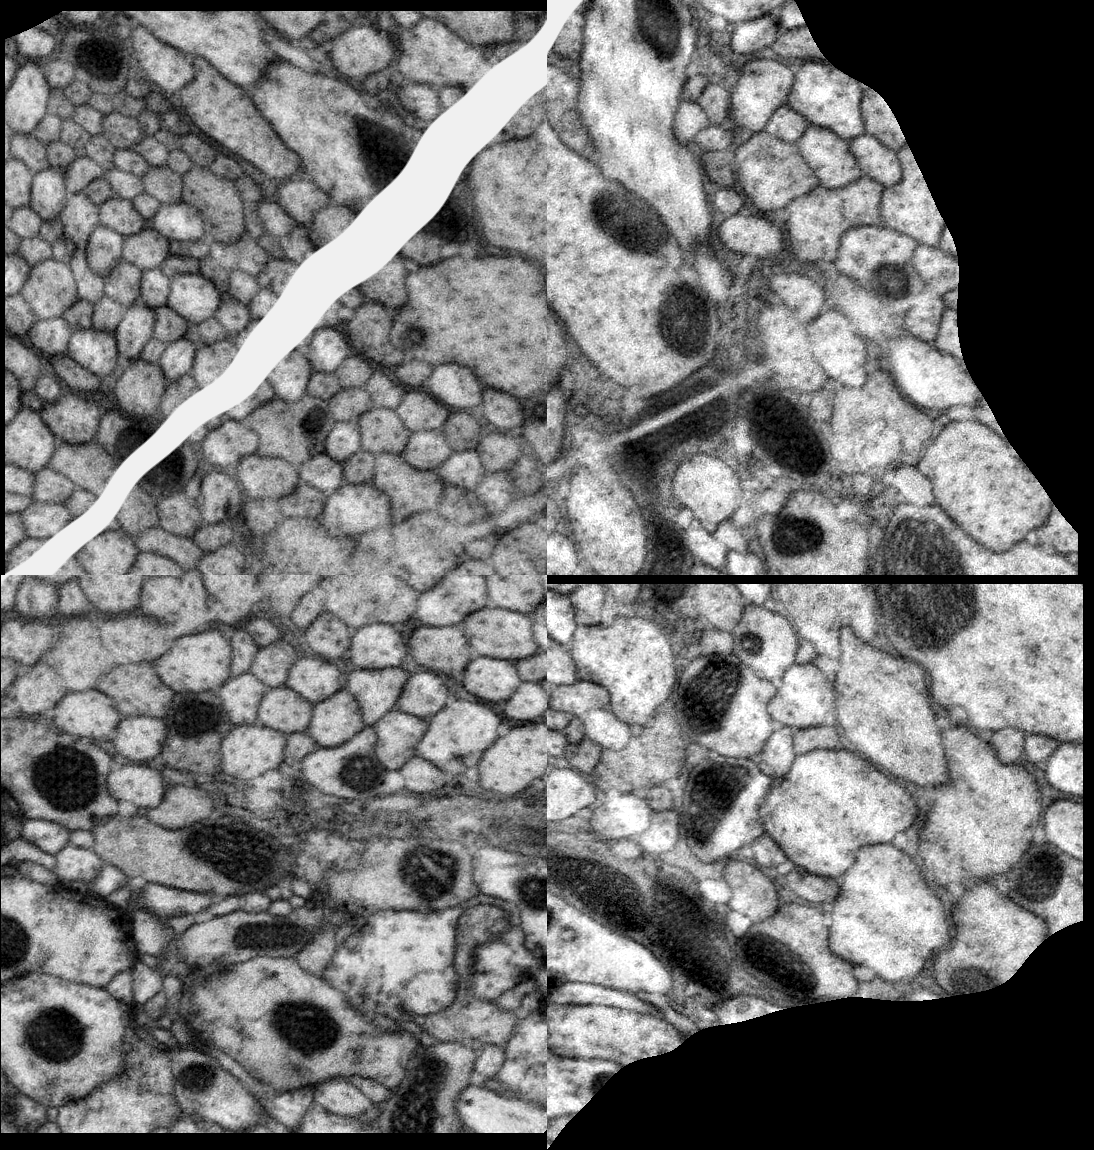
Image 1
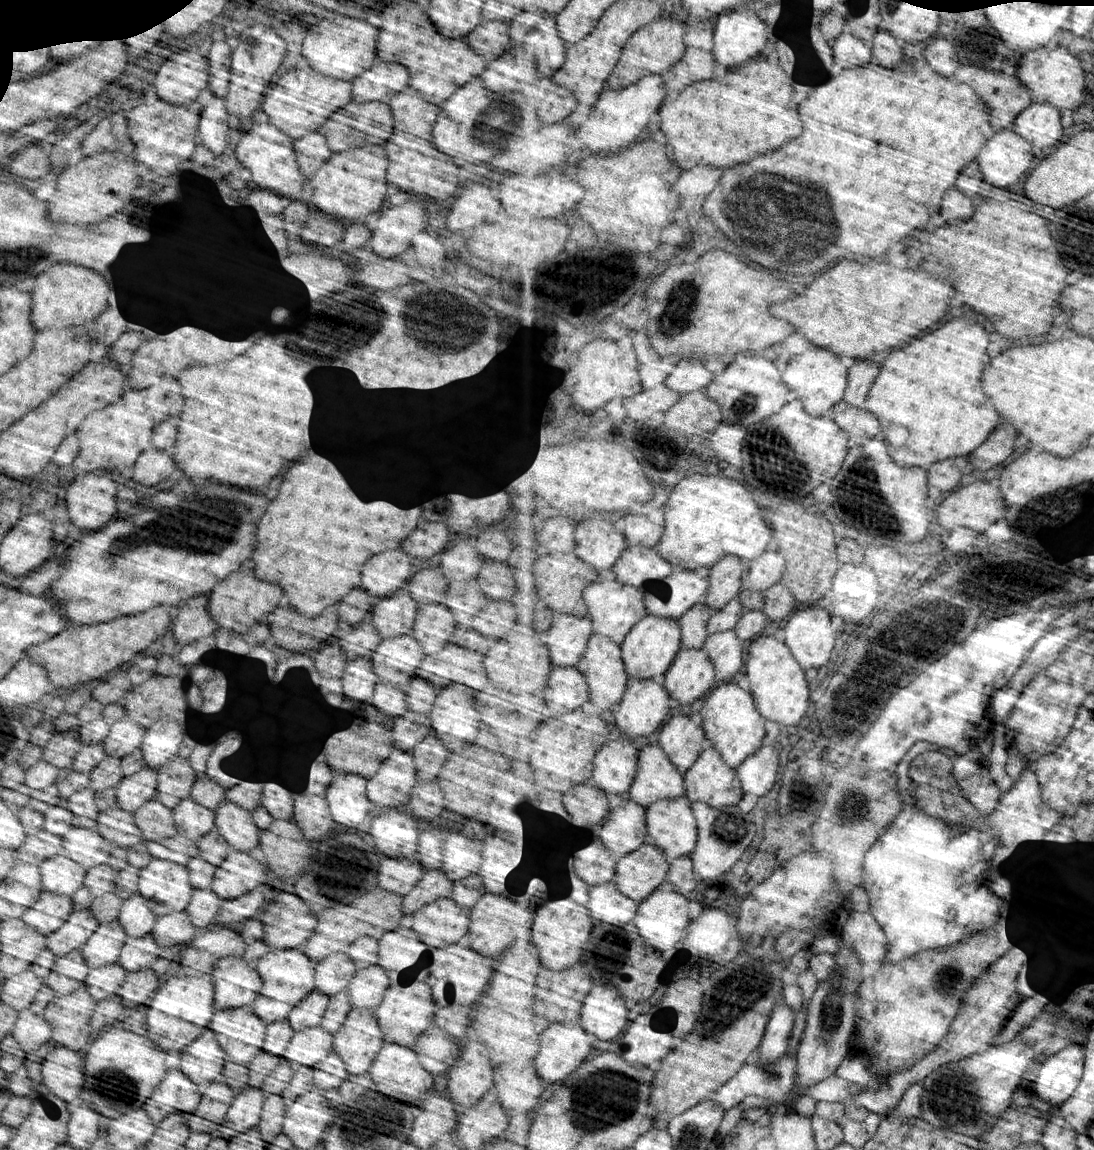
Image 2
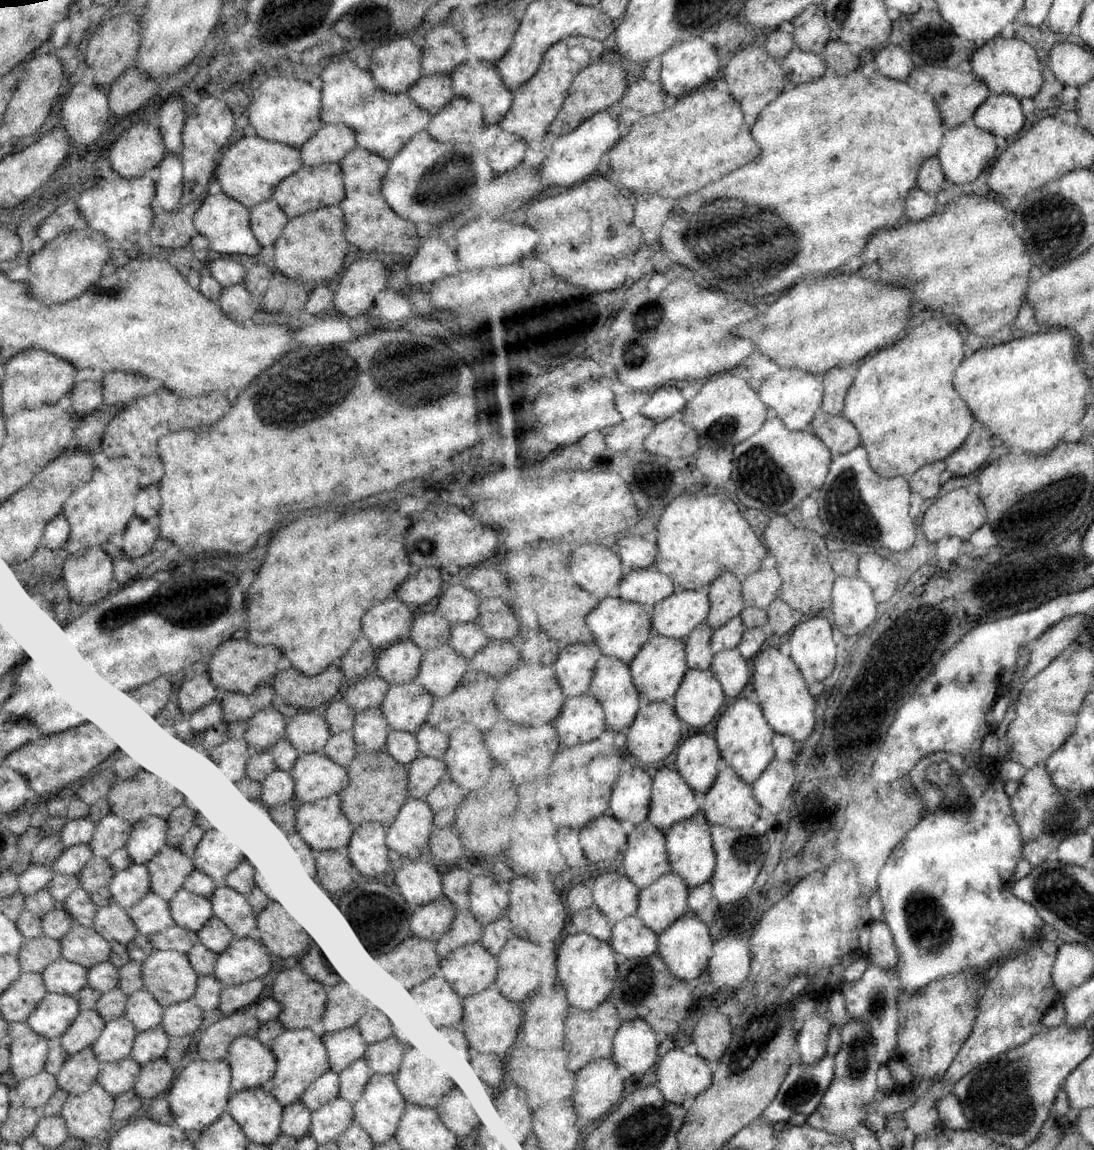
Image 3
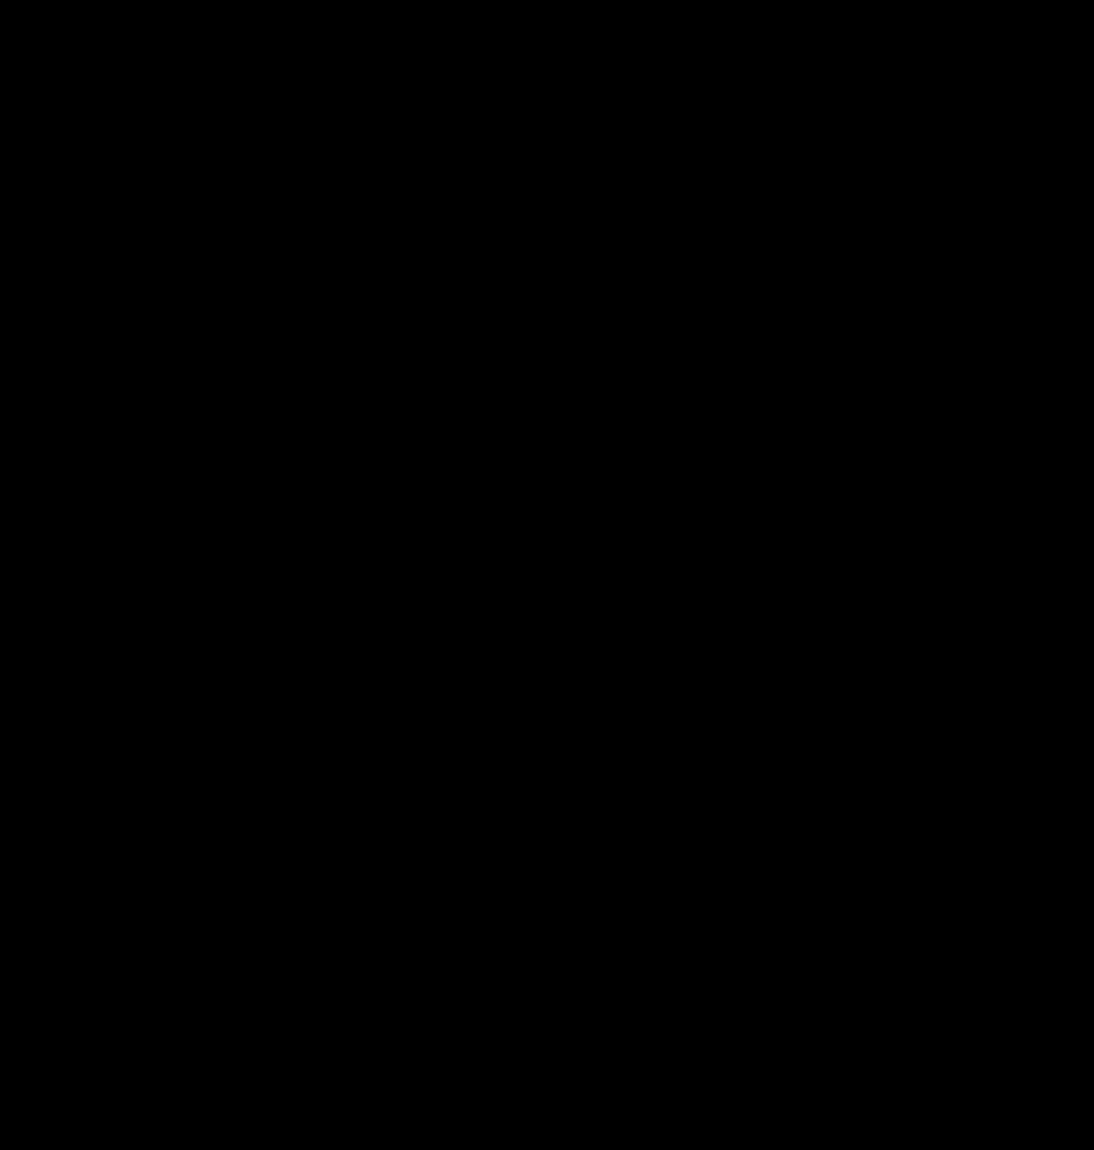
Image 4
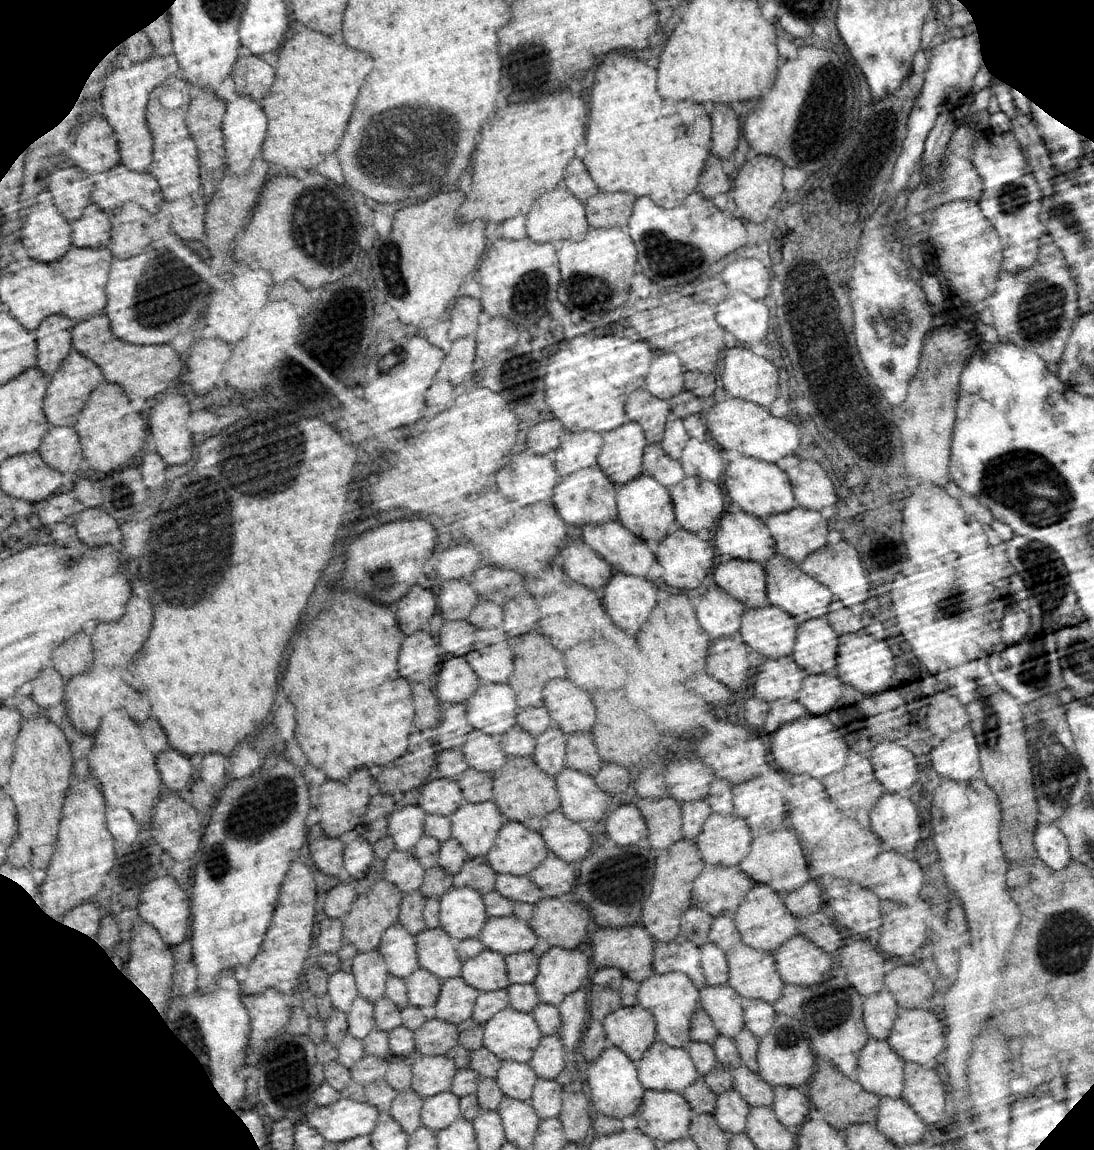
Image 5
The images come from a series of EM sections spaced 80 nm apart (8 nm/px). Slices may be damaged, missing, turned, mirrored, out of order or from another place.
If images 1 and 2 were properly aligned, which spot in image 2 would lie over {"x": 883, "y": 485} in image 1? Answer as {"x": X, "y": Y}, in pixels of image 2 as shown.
{"x": 687, "y": 210}

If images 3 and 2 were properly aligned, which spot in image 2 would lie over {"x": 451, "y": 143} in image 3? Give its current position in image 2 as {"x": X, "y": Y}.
{"x": 502, "y": 92}

